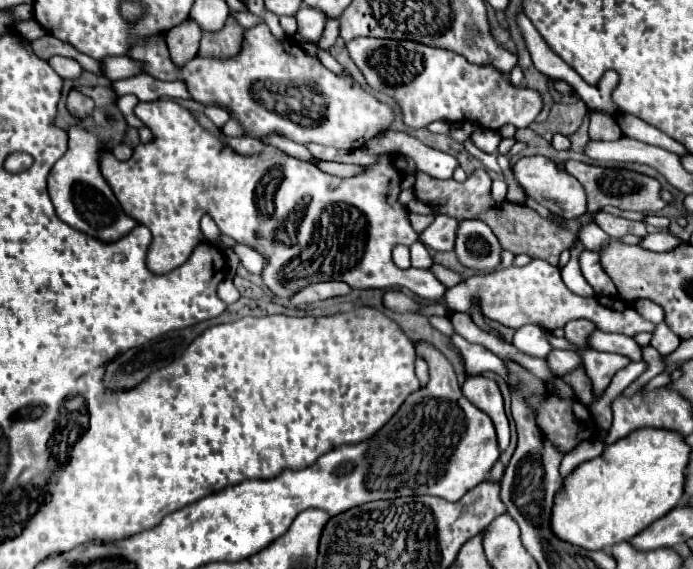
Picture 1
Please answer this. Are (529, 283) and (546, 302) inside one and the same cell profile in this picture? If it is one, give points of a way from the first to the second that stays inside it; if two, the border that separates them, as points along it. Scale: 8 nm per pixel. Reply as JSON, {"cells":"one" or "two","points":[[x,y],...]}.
{"cells":"one","points":[[535,294]]}

